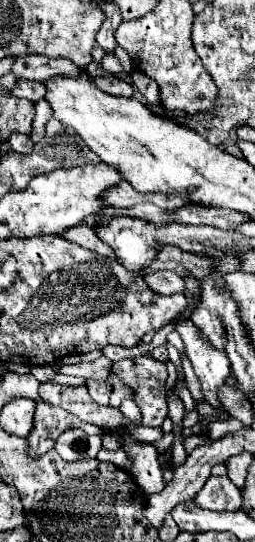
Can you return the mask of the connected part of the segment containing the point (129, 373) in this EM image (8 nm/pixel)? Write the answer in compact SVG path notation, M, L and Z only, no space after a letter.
M141 355L141 357L135 357L135 359L123 359L114 362L111 370L125 385L129 385L135 391L135 403L141 409L141 415L143 415L141 425L161 427L165 417L167 417L167 401L165 401L165 395L161 395L161 391L165 389L165 379L167 379L165 363L159 363L149 355Z

